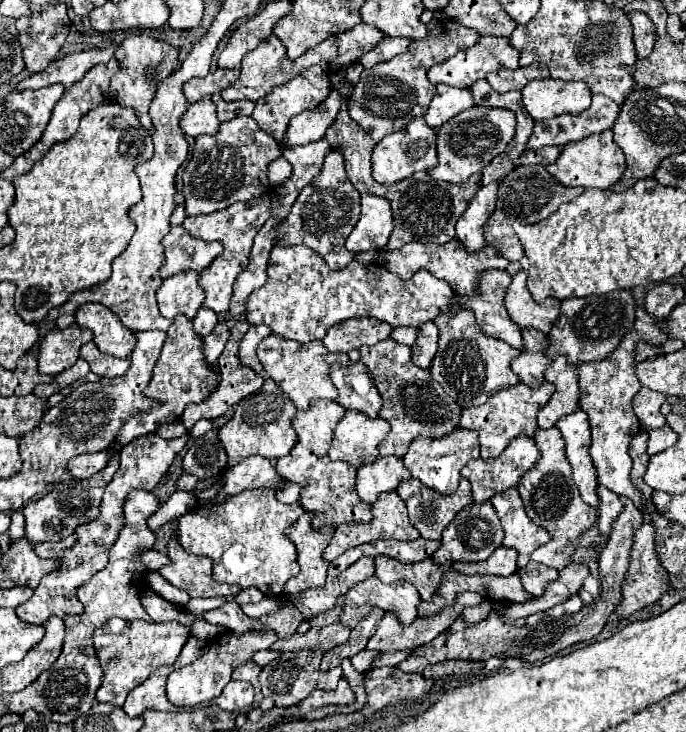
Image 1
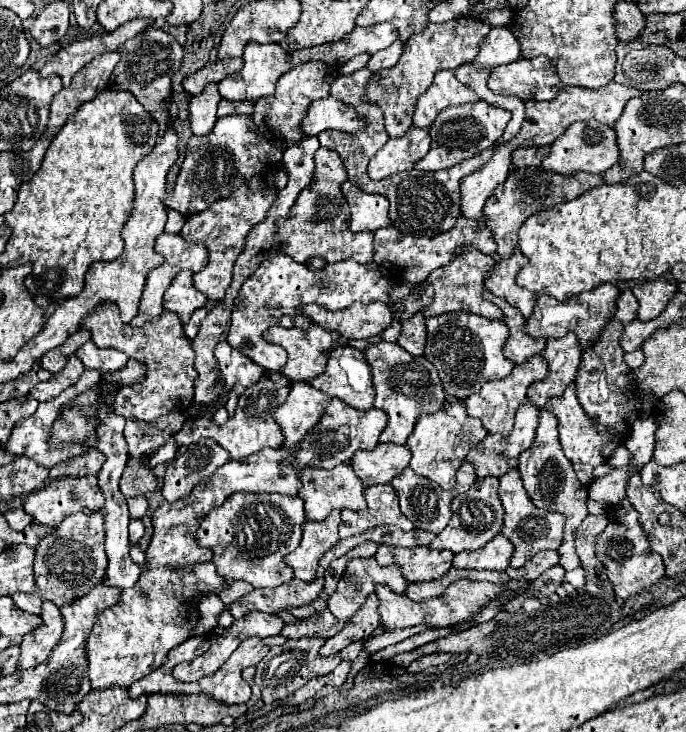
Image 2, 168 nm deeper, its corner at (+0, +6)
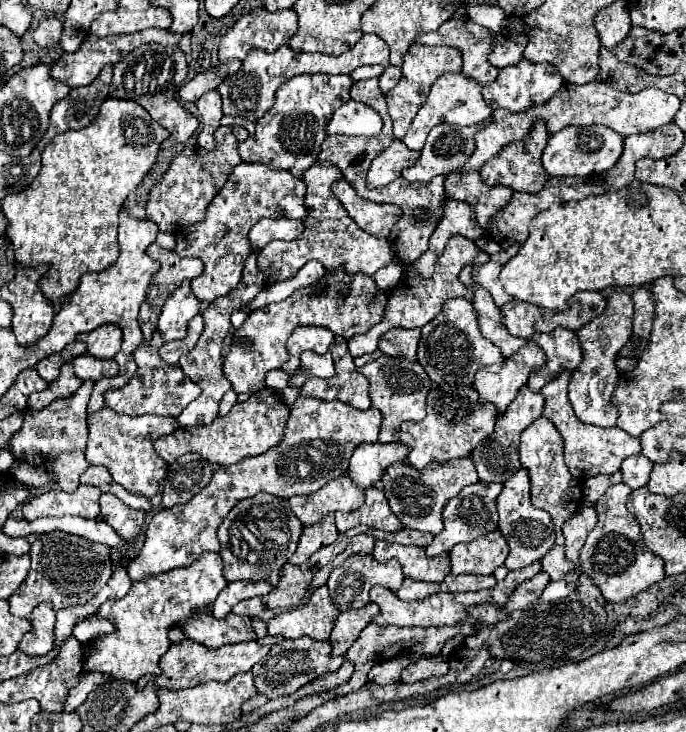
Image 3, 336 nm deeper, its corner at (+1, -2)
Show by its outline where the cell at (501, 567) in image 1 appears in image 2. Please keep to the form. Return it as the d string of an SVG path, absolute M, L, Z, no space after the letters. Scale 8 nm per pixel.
M498 534L486 546L472 552L458 552L454 556L454 568L486 568L486 570L506 570L510 566L514 546L508 538Z

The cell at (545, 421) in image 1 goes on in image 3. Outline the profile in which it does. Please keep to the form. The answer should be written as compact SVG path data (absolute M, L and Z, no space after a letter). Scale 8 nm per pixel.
M555 328L551 334L535 334L531 338L547 356L547 366L533 372L527 386L531 392L539 392L545 384L555 380L561 372L577 370L583 362L581 346L575 332L567 328Z

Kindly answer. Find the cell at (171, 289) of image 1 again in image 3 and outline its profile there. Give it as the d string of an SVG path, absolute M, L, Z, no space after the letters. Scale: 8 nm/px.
M189 280L181 282L181 286L167 298L167 302L161 308L159 316L159 332L163 334L165 342L169 340L181 340L187 334L187 322L199 314L199 300L189 288Z

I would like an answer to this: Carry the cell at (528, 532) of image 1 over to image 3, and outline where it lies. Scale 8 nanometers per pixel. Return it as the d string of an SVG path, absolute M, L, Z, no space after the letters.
M521 468L513 478L509 478L503 484L503 490L497 498L497 510L499 510L499 532L505 536L511 552L505 560L505 566L509 570L525 568L537 560L541 560L553 546L555 546L555 526L551 516L545 510L539 510L529 500L529 478L527 470Z

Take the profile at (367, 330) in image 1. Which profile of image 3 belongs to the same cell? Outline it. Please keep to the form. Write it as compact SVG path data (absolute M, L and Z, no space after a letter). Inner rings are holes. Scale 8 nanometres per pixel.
M327 270L327 274L313 286L301 288L283 302L269 304L261 310L253 310L247 316L243 326L235 330L235 338L245 336L253 340L253 350L245 350L239 344L233 344L223 364L225 378L233 384L233 390L237 394L241 392L253 394L265 386L265 374L269 370L277 370L287 362L285 342L295 328L321 326L331 330L335 336L341 336L345 342L349 342L355 334L365 334L371 326L383 320L385 304L387 304L387 294L377 290L373 278L365 278L365 274L351 276L345 274L343 270ZM341 282L349 282L349 286L353 286L353 294L349 294L349 298L341 302L343 306L337 306L337 286L341 286Z

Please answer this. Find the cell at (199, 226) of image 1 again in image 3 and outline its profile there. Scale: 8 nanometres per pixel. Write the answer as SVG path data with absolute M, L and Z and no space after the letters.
M239 164L229 174L229 182L223 186L217 200L209 204L207 216L197 226L187 226L185 230L175 232L179 256L199 258L205 264L201 276L191 280L191 290L201 302L215 302L221 296L227 296L241 280L241 270L245 256L249 256L247 234L253 224L261 218L305 218L305 182L295 178L287 170L273 170L265 164Z

